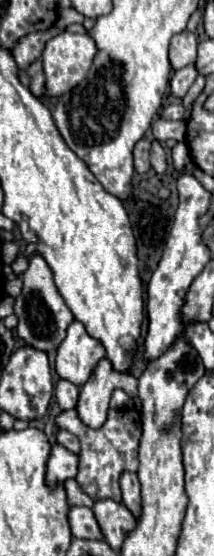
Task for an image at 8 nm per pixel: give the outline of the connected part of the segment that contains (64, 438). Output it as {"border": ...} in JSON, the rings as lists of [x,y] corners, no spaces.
{"border":[[[58,431],[56,441],[58,441],[62,447],[66,447],[68,451],[72,451],[72,453],[76,453],[76,455],[80,453],[80,441],[78,441],[76,435],[72,435],[72,433],[68,433],[68,431]]]}

